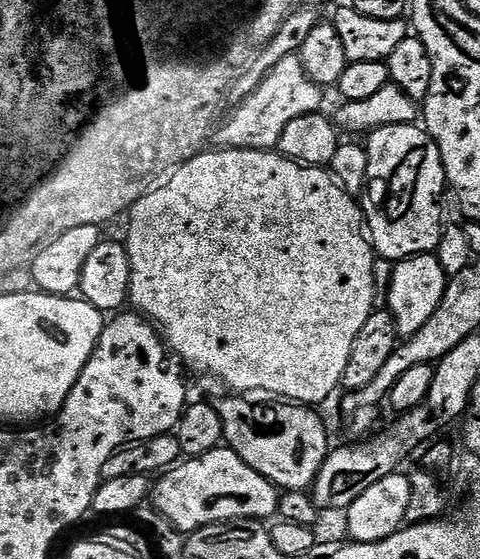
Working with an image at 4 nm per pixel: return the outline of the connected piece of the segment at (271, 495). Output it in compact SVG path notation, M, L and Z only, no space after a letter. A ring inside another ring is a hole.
M222 446L200 458L185 458L174 464L152 485L151 504L157 507L156 515L160 519L172 524L180 533L188 534L206 528L209 524L228 524L235 520L268 521L268 516L278 515L279 489L270 480L263 478L263 474L251 470L251 466L247 466L247 462L243 462L235 450Z

